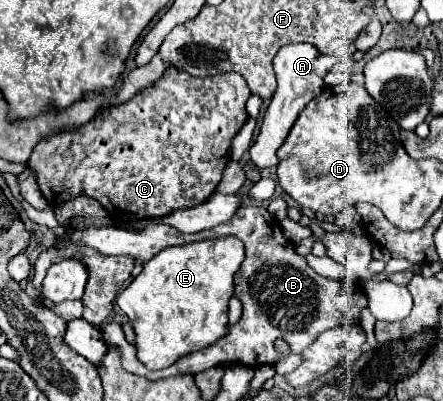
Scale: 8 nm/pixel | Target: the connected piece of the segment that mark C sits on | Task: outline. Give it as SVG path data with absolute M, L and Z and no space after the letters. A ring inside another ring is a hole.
M167 67L163 79L151 87L145 87L143 91L139 91L131 101L127 103L121 103L121 105L115 105L115 107L107 107L107 109L101 109L95 113L95 117L91 121L87 121L85 125L79 125L77 129L63 129L59 133L53 133L45 139L41 139L37 143L37 147L33 149L31 153L31 159L29 159L29 169L35 173L37 177L37 183L39 183L39 189L43 193L43 197L47 199L47 203L51 207L57 207L77 195L89 195L93 199L97 199L109 213L109 217L115 221L115 223L127 223L127 221L149 221L149 219L155 219L155 217L165 217L165 215L171 215L179 209L189 209L189 207L197 207L201 203L205 203L213 193L215 193L215 187L219 185L221 181L221 173L225 169L225 165L229 163L229 147L231 147L231 141L233 137L239 133L239 129L243 127L243 123L249 119L247 111L245 111L245 103L249 99L251 91L245 83L245 79L239 75L239 73L219 73L219 75L213 75L213 77L193 77L185 71L177 71L175 67Z

